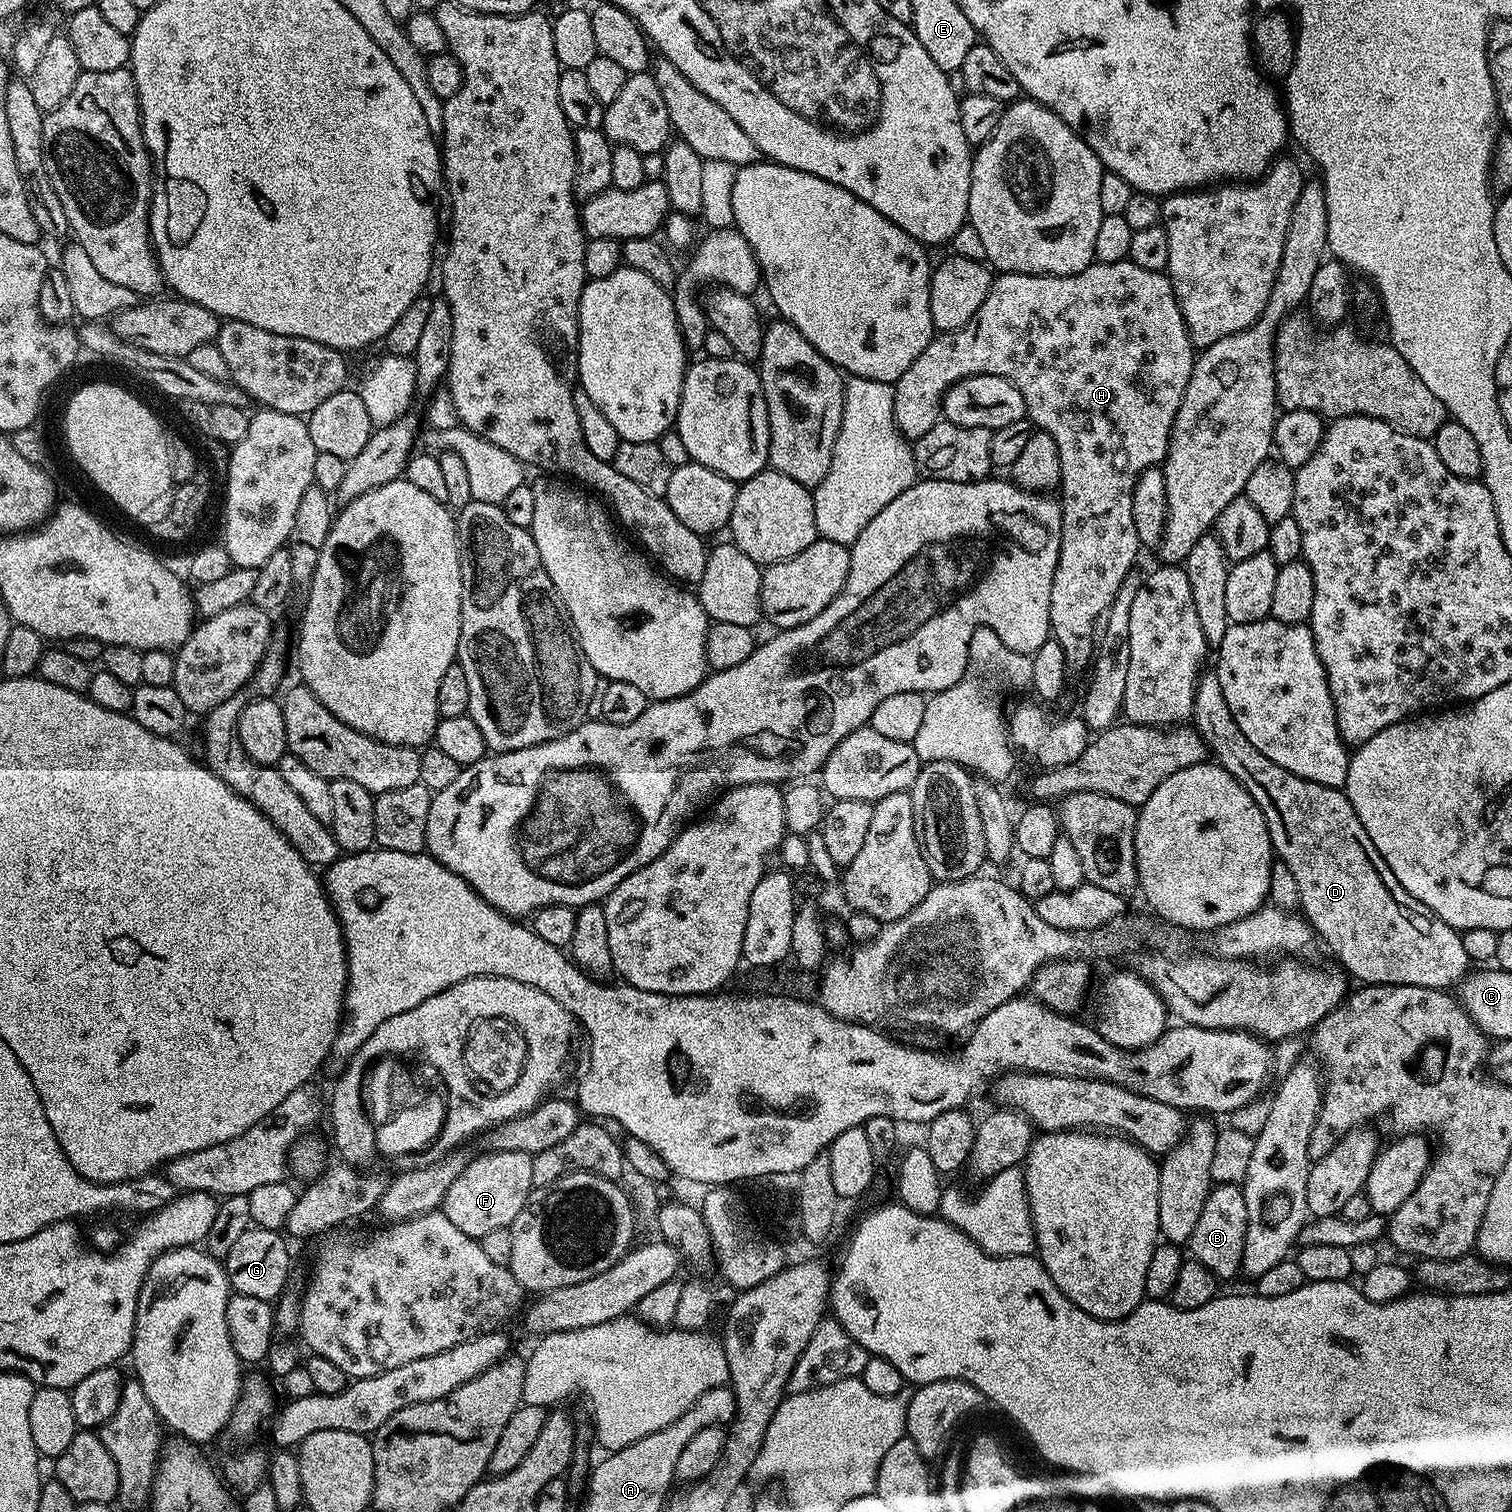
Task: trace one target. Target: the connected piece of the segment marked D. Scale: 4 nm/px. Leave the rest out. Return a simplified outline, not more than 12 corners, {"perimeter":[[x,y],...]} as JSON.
{"perimeter":[[1201,671],[1191,723],[1258,802],[1299,911],[1353,981],[1448,990],[1460,932],[1348,795],[1246,742]]}

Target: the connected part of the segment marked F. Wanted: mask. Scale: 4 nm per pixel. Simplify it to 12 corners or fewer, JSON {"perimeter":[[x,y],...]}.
{"perimeter":[[485,1151],[442,1211],[477,1238],[511,1228],[534,1191],[527,1152]]}

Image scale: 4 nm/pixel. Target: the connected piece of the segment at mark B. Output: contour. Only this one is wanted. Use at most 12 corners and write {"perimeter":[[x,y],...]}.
{"perimeter":[[1209,1192],[1186,1245],[1217,1281],[1241,1275],[1246,1198]]}

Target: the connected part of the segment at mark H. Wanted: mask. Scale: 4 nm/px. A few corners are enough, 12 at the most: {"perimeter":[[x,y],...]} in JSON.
{"perimeter":[[1005,272],[894,385],[914,442],[971,376],[1058,442],[1051,639],[1142,551],[1197,349],[1164,272]]}

